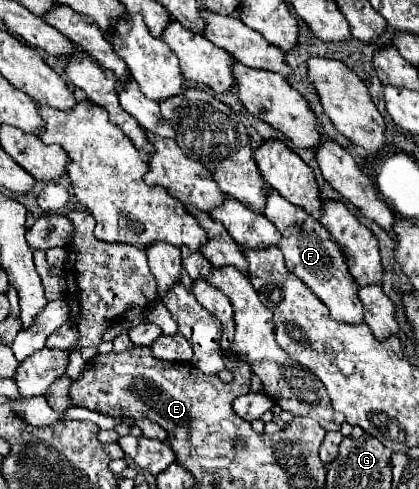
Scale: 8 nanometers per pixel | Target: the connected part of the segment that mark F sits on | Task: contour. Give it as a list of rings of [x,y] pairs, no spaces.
[[[274,189],[268,191],[264,215],[282,233],[282,241],[278,247],[284,253],[288,271],[294,273],[318,299],[322,299],[322,303],[326,303],[332,319],[352,325],[362,323],[364,319],[362,319],[362,301],[358,299],[358,285],[348,271],[342,249],[338,247],[336,241],[332,241],[330,233],[322,227],[322,223],[312,219],[306,211],[302,211],[302,207],[294,207],[286,199],[282,199],[282,195],[278,195],[278,191]]]

